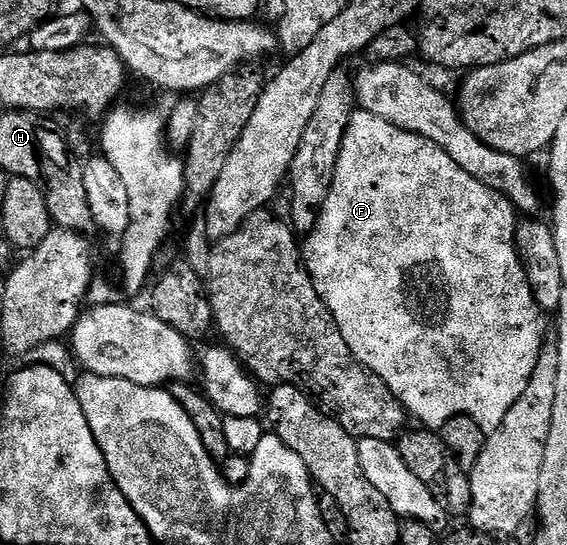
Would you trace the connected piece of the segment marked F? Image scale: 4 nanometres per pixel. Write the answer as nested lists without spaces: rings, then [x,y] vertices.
[[[353,110],[350,117],[350,125],[346,129],[346,137],[342,141],[342,149],[338,157],[338,165],[334,173],[332,188],[322,205],[315,229],[313,229],[311,235],[307,236],[306,242],[303,244],[302,258],[304,266],[308,268],[310,277],[314,281],[314,289],[318,289],[318,297],[322,297],[326,309],[330,309],[330,313],[334,317],[338,329],[342,329],[342,337],[346,341],[346,345],[350,345],[350,353],[362,365],[369,367],[375,375],[382,377],[382,381],[386,381],[390,393],[394,393],[394,397],[398,397],[398,401],[404,406],[405,412],[411,418],[413,415],[414,418],[421,419],[424,422],[421,424],[425,428],[439,429],[446,425],[446,421],[450,421],[450,417],[454,417],[455,415],[469,415],[474,421],[478,421],[478,425],[485,433],[498,430],[503,423],[503,418],[510,413],[510,407],[522,397],[522,393],[526,390],[526,385],[530,382],[534,365],[538,364],[539,351],[543,349],[546,342],[546,336],[544,336],[544,319],[546,319],[546,315],[534,301],[534,293],[530,293],[530,285],[524,272],[524,266],[520,263],[520,258],[516,252],[515,238],[510,234],[510,223],[508,227],[508,211],[510,212],[508,200],[502,198],[494,189],[482,185],[482,181],[470,177],[470,173],[466,173],[466,169],[462,169],[462,165],[458,165],[450,157],[446,157],[446,153],[442,153],[442,149],[438,149],[436,143],[424,139],[421,135],[415,135],[409,131],[398,129],[394,125],[382,121],[382,117],[374,117],[374,113],[370,113],[369,111]]]

